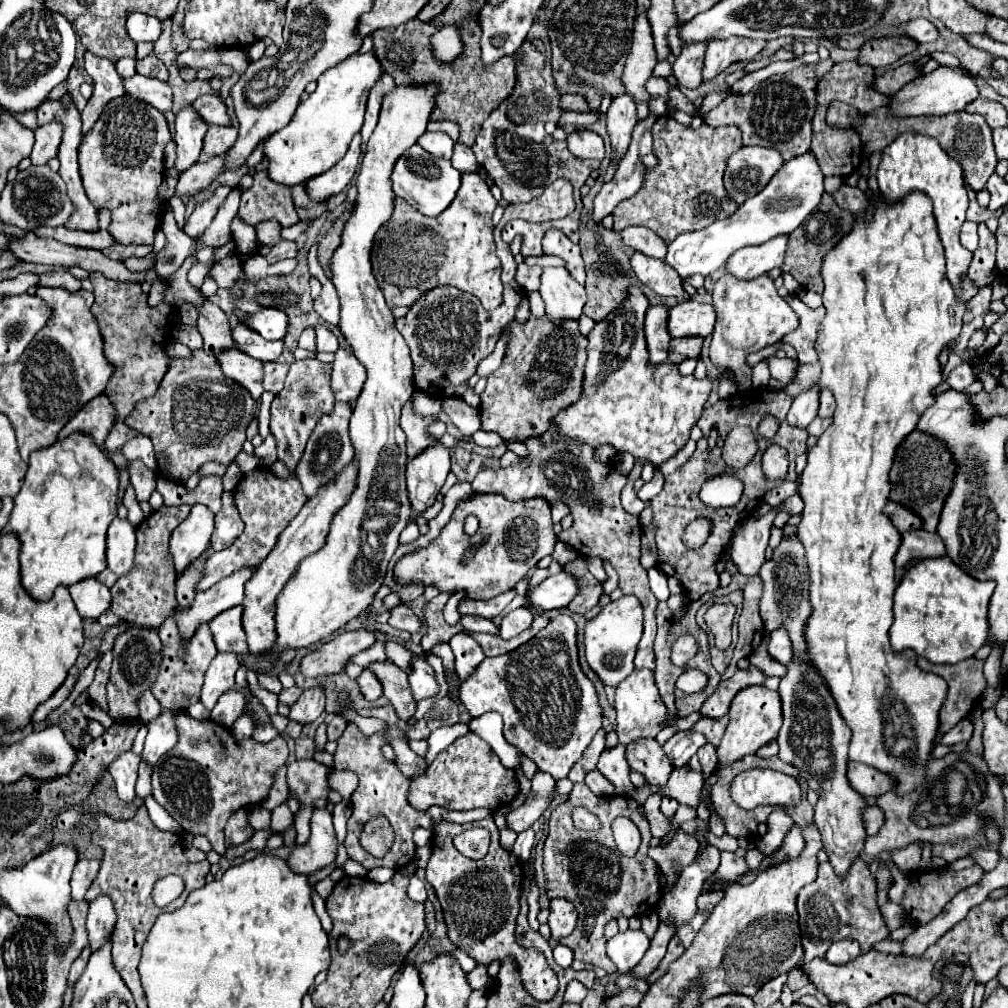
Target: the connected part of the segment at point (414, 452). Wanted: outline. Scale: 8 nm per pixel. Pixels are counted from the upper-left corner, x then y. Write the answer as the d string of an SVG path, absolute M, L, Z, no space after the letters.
M405 407L401 415L401 429L407 435L407 455L409 459L417 457L423 449L437 445L439 439L429 433L429 427L437 421L437 417L415 417L415 413Z

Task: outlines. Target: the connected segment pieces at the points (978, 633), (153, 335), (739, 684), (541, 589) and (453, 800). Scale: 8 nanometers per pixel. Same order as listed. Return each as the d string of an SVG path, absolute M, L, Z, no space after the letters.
M949 557L921 559L907 569L893 597L895 621L889 629L891 647L901 653L913 649L931 663L959 663L987 643L987 607L995 581L977 581L963 573Z
M97 271L89 273L89 281L95 293L95 303L91 309L95 319L99 321L99 329L105 343L105 357L113 365L113 375L107 383L105 393L111 395L111 401L117 407L117 421L105 441L105 449L111 453L121 453L123 445L139 435L137 431L127 429L125 413L131 413L141 399L153 397L159 389L159 383L173 361L165 351L165 345L169 343L167 331L169 327L175 327L179 319L177 309L171 303L149 307L149 295L141 289L141 283L113 281Z
M751 665L745 671L737 671L733 677L719 683L715 693L703 703L701 715L703 717L713 717L713 719L719 719L719 717L727 715L733 697L741 689L745 689L749 685L761 685L761 683L765 683L765 679L767 679L767 675L761 669L757 669L755 665Z
M561 571L553 577L547 577L535 591L529 595L531 605L541 605L545 611L567 607L573 597L581 591L581 581L567 571Z
M469 731L467 735L455 739L447 749L443 749L427 773L413 779L411 797L415 807L427 809L431 805L439 805L451 811L467 811L477 807L503 807L509 805L519 795L519 781L515 771L505 767L495 751L483 741L477 733Z

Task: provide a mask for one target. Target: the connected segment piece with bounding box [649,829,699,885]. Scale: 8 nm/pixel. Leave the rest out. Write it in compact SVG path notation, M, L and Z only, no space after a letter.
M677 829L671 843L667 847L651 847L651 855L653 859L659 863L665 879L669 885L673 885L677 881L677 875L673 873L671 867L679 867L679 871L683 871L687 865L691 865L697 857L697 839L693 839L689 833L685 833L683 829Z

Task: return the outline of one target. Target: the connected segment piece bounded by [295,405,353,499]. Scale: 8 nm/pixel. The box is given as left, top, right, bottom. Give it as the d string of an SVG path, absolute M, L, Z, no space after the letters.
M335 405L335 409L329 415L323 415L319 419L319 429L317 427L313 429L295 469L295 475L301 481L305 497L311 499L323 485L333 483L337 475L351 463L351 459L353 459L353 447L349 441L349 405Z

